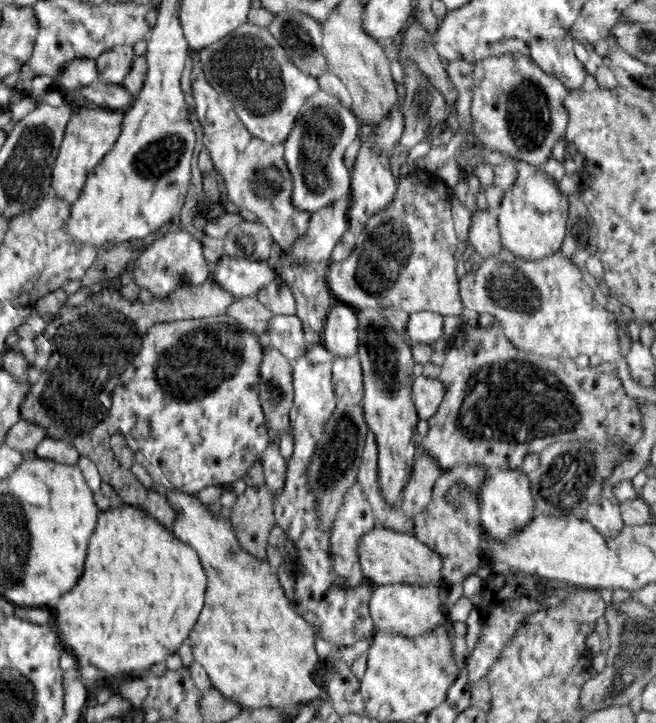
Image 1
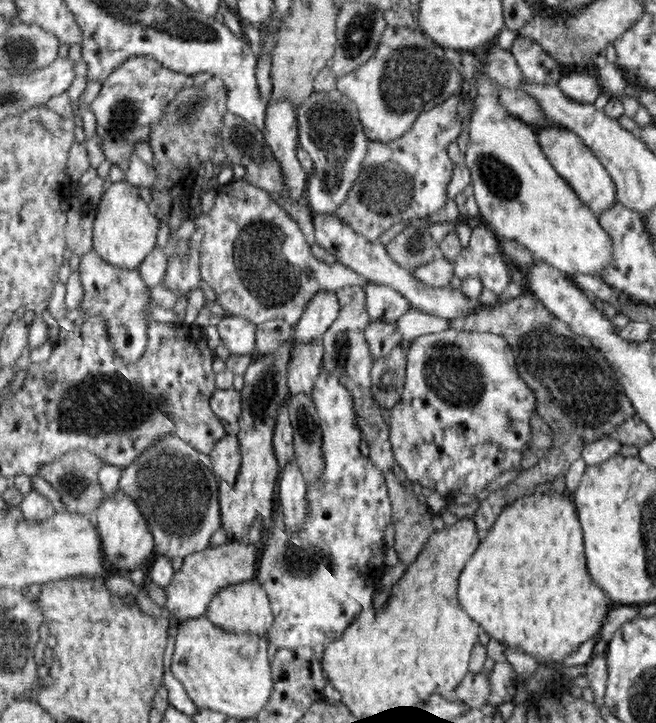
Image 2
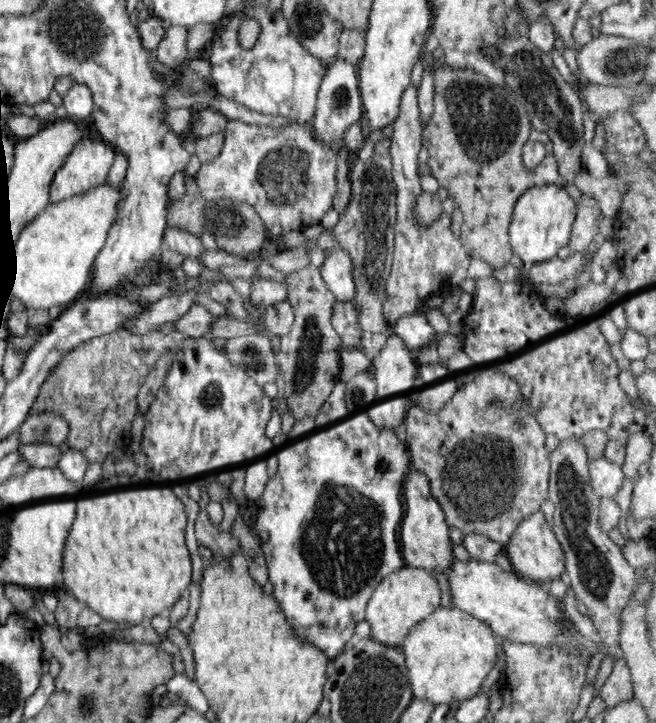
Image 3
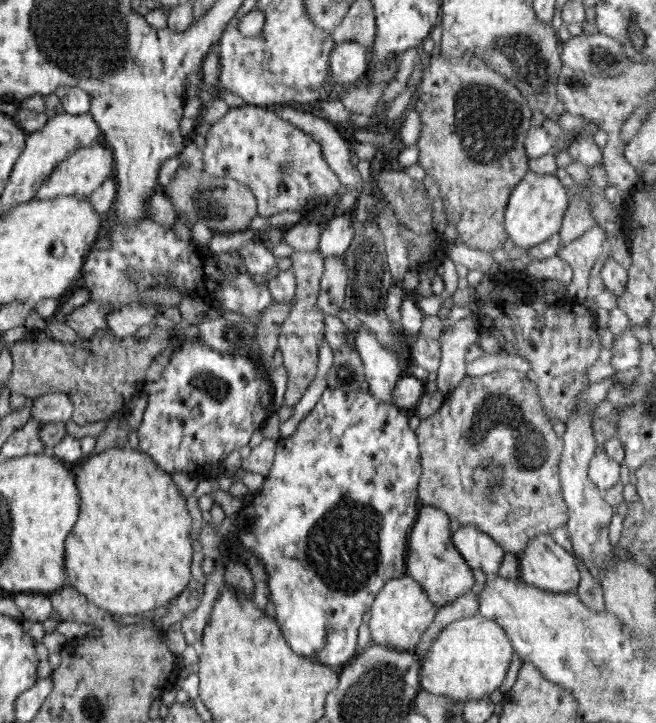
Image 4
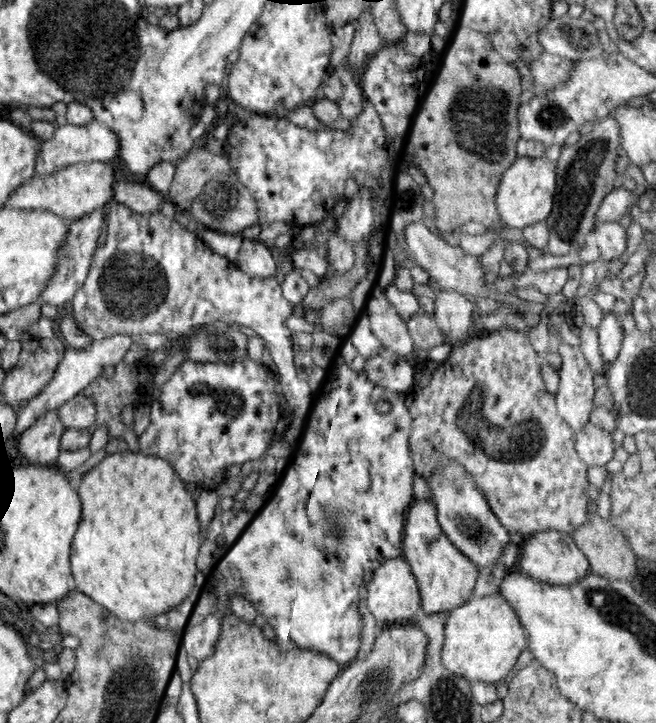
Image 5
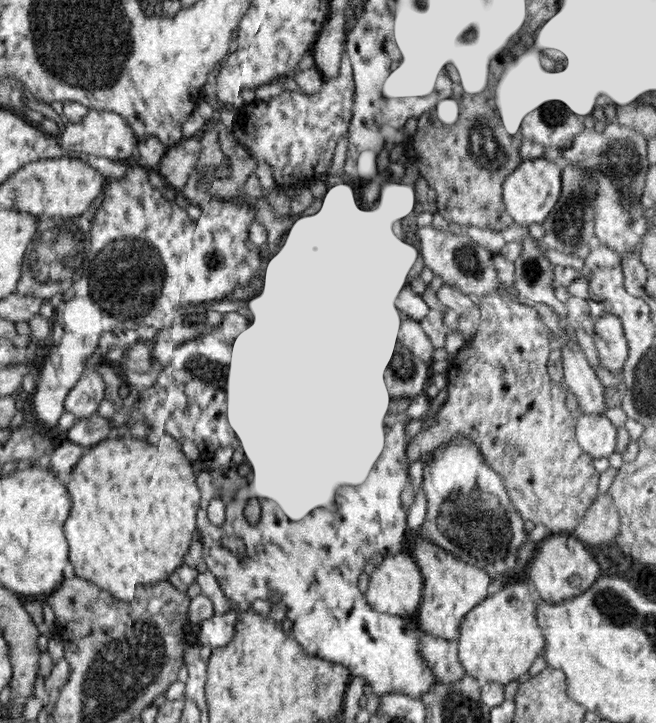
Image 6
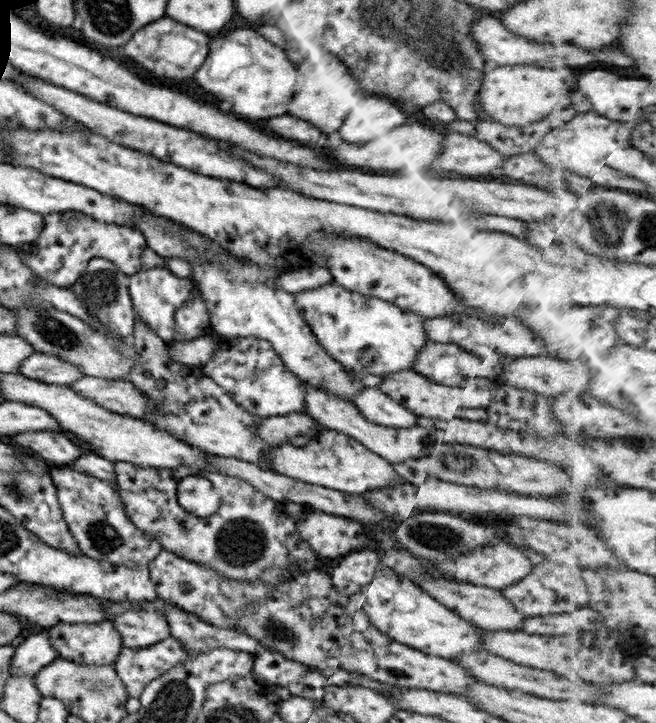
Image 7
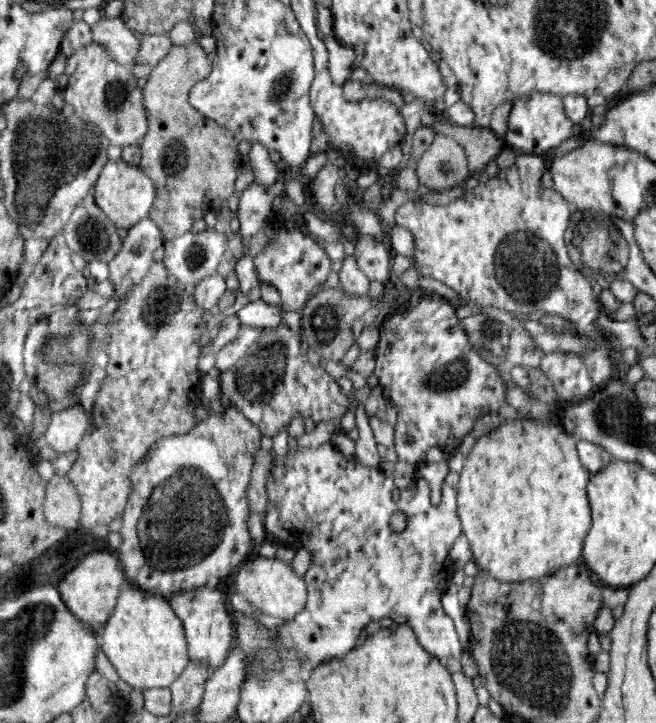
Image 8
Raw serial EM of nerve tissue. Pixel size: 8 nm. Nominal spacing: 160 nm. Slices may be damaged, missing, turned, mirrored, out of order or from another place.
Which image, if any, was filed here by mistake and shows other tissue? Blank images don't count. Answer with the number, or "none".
7

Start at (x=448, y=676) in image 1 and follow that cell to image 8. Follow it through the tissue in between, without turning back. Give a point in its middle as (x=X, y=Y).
(x=144, y=641)

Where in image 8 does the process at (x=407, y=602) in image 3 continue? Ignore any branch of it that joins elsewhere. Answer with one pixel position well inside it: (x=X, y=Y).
(x=272, y=588)

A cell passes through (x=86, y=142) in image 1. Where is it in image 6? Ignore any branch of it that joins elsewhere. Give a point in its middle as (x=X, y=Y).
(x=57, y=187)

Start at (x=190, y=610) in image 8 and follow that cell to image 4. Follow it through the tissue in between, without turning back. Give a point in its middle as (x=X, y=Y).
(x=432, y=561)

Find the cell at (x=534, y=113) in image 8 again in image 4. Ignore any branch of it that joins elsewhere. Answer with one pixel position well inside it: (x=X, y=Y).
(x=44, y=151)

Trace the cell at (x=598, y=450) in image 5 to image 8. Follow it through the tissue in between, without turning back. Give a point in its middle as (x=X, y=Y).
(x=66, y=428)

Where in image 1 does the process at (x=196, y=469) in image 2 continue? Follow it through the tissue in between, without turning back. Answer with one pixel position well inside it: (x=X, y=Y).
(x=452, y=526)

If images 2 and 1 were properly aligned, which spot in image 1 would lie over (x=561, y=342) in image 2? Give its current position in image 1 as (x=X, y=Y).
(x=94, y=330)

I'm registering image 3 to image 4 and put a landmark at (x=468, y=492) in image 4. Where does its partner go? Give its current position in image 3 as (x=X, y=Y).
(x=465, y=483)

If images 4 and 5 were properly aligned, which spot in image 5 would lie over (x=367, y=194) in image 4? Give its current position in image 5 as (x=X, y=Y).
(x=376, y=210)

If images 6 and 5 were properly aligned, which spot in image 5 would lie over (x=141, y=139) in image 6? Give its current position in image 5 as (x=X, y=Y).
(x=146, y=144)

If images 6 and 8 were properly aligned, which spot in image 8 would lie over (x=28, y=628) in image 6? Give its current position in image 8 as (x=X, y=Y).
(x=625, y=620)

